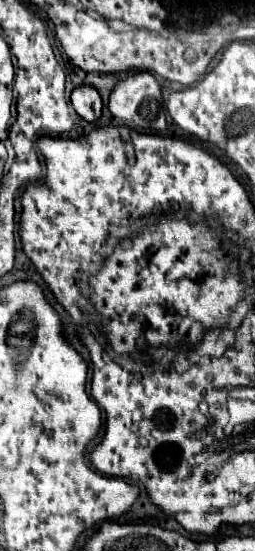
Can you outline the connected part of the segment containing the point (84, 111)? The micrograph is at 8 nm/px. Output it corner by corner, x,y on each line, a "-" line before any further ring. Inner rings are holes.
80,85
70,95
74,111
90,123
96,123
102,115
102,99
92,85

